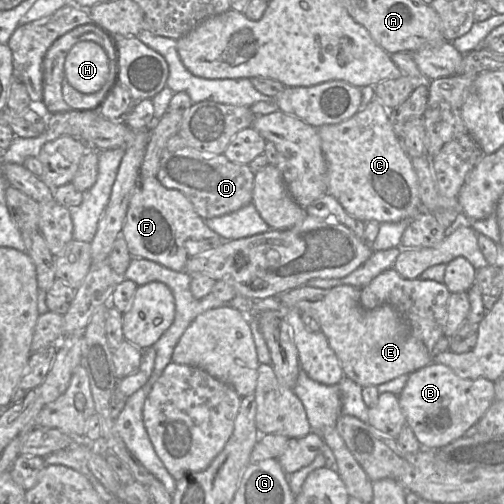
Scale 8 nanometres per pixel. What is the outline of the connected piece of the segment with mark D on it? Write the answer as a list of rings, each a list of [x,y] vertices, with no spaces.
[[[178,134],[167,141],[157,173],[159,182],[182,192],[203,220],[235,212],[252,203],[254,176],[249,165],[232,162],[224,154],[204,154],[190,147]]]

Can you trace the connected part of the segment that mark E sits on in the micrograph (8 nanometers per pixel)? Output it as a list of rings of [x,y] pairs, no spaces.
[[[303,285],[276,296],[285,308],[309,312],[318,321],[344,376],[360,387],[378,386],[401,375],[410,375],[433,361],[433,352],[412,335],[409,324],[393,306],[364,309],[360,304],[360,288],[341,285],[321,289]]]

